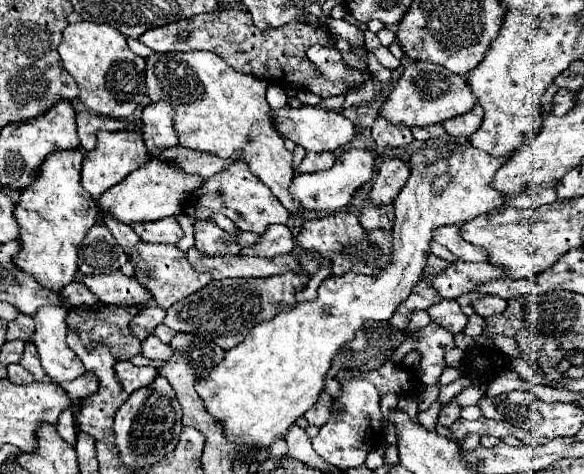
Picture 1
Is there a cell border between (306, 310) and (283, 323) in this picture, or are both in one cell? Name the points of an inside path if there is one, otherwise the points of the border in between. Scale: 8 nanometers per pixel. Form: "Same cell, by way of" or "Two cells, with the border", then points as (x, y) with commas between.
Same cell, by way of (293, 319)

